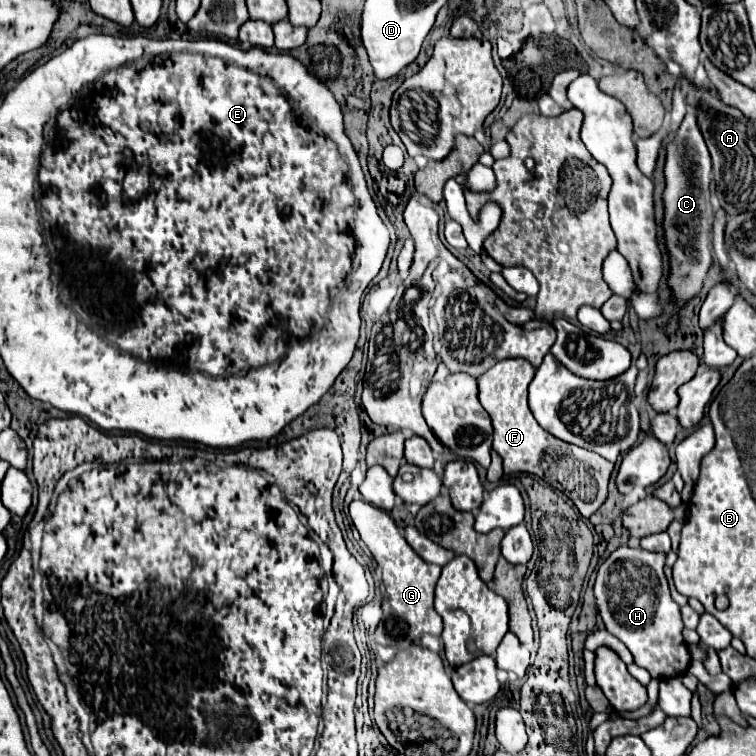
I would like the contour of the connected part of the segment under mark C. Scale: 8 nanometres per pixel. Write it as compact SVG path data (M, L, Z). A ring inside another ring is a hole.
M688 112L676 132L676 136L668 142L666 152L666 190L664 190L664 230L666 230L666 246L670 252L670 288L672 296L676 298L676 310L684 306L690 298L694 298L706 272L712 264L712 220L714 220L714 206L710 200L710 154L704 144L702 132L696 122L696 114Z

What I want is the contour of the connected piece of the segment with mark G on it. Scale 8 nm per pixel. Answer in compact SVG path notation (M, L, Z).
M354 500L350 504L350 518L362 538L362 542L372 552L376 564L382 568L384 598L382 598L382 620L374 632L374 640L382 646L404 648L408 640L420 640L422 634L440 636L442 618L434 610L434 588L440 578L440 568L424 562L404 540L400 530L388 512L364 502Z

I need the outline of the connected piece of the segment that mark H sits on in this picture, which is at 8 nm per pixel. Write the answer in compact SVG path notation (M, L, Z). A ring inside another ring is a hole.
M620 546L606 558L598 570L594 584L598 612L606 630L614 634L632 652L638 666L648 668L654 678L670 678L682 674L690 664L690 652L682 640L680 606L672 600L664 576L666 554L638 554L640 548Z

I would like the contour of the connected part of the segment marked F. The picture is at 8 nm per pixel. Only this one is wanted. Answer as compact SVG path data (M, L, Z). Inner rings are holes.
M508 358L496 362L480 380L480 402L492 418L494 424L494 444L492 448L504 460L504 474L512 472L528 472L546 482L552 488L566 492L566 496L576 504L584 518L590 518L608 496L608 480L612 476L614 464L604 460L602 456L562 442L550 436L546 430L538 428L530 408L528 408L528 384L534 378L534 366L524 358ZM570 492L570 494L568 494Z

